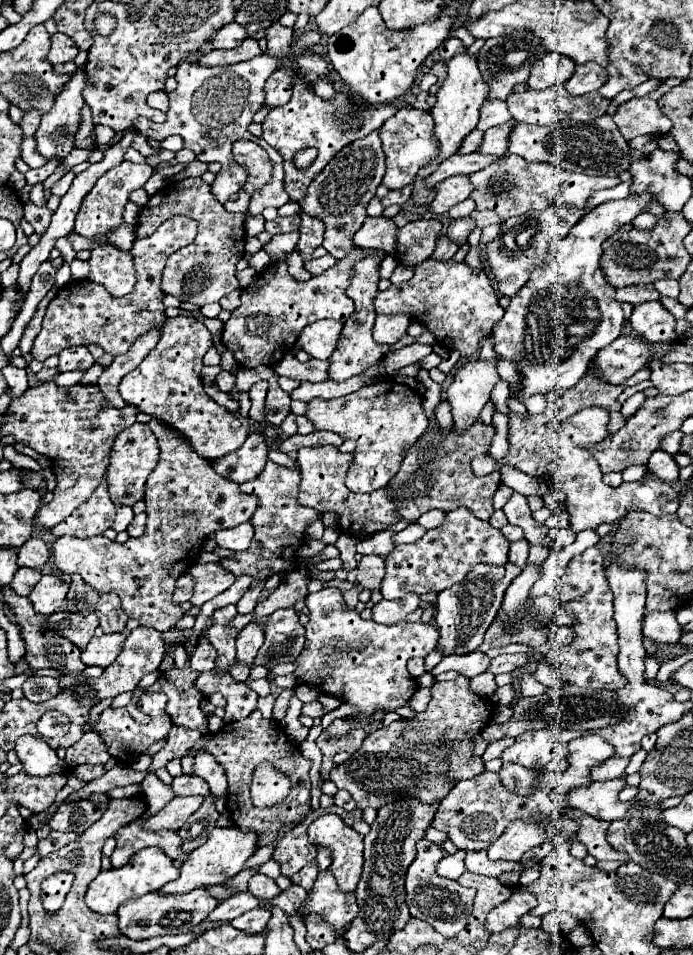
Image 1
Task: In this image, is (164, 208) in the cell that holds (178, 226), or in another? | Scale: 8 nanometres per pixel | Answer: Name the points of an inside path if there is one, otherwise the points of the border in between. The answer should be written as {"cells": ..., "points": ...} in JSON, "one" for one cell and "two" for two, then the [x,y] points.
{"cells":"two","points":[[156,230],[162,222],[177,215],[184,215],[195,220],[195,223],[197,223],[197,234]]}

